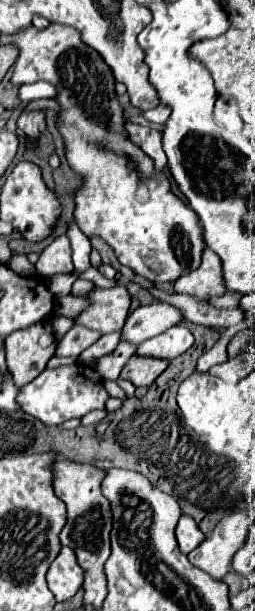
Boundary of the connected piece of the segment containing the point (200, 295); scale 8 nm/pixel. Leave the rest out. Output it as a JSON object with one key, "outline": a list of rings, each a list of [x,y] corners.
{"outline":[[[205,246],[201,254],[201,266],[177,278],[175,292],[189,294],[201,302],[209,302],[211,296],[221,296],[231,292],[225,286],[225,280],[221,274],[221,260],[217,258],[217,254]]]}

